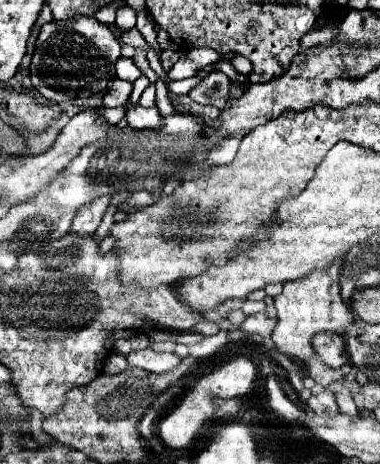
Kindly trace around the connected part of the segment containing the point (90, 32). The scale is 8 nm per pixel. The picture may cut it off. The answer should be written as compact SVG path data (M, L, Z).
M74 16L62 22L46 22L38 34L30 64L32 86L50 102L106 92L116 78L114 64L120 58L120 42L112 30L96 18Z

